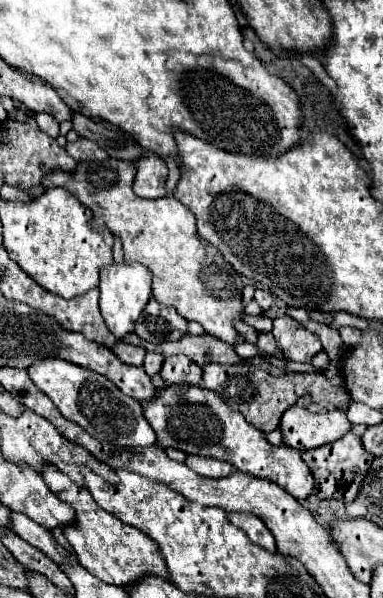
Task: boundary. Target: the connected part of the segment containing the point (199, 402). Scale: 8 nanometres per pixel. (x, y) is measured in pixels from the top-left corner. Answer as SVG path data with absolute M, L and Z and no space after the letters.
M175 384L157 390L153 400L141 404L161 448L177 448L185 454L219 458L233 464L239 472L247 472L251 476L279 484L295 500L305 500L313 492L315 478L311 476L307 464L301 460L301 452L289 446L269 444L265 434L251 426L243 414L231 410L217 392L191 384Z

